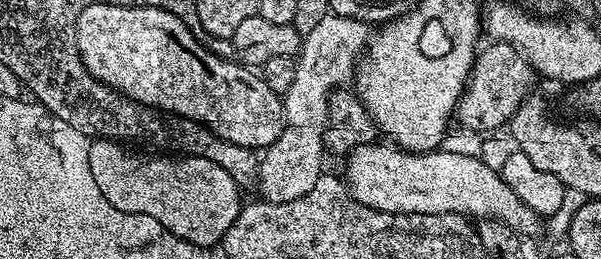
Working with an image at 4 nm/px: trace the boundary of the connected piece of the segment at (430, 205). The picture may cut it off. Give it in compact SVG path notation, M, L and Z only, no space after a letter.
M393 143L385 144L357 145L352 152L345 154L346 188L349 189L351 197L356 198L364 207L372 207L376 211L385 213L423 213L424 215L460 213L470 219L499 221L512 227L512 231L523 235L529 234L529 229L534 229L540 224L538 214L521 201L516 191L512 191L512 187L508 187L501 172L497 168L486 165L481 157L456 155L443 151L407 153Z

